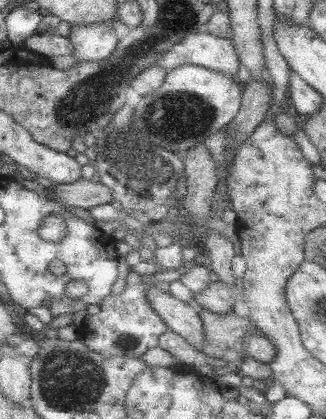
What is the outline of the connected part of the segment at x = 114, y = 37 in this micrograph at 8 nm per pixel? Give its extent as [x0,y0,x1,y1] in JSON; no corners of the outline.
[69,24,123,64]

